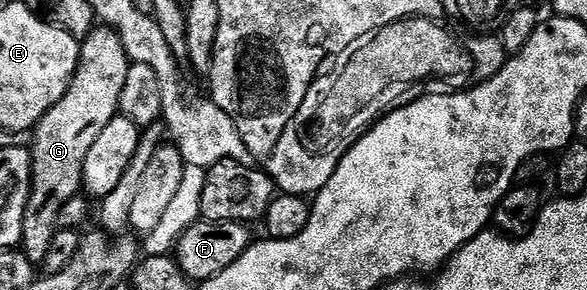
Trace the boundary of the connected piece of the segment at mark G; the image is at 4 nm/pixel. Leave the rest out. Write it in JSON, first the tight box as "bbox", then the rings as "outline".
{"bbox":[19,26,131,265],"outline":[[[94,26],[80,40],[80,45],[81,54],[77,57],[77,65],[73,68],[73,77],[68,87],[31,131],[33,147],[29,200],[23,217],[19,247],[34,265],[44,264],[53,233],[59,227],[62,208],[72,199],[78,198],[87,149],[91,149],[95,137],[99,137],[99,133],[103,133],[103,129],[118,114],[123,81],[127,79],[127,69],[131,66],[123,49],[123,41],[119,41],[110,27]]]}

